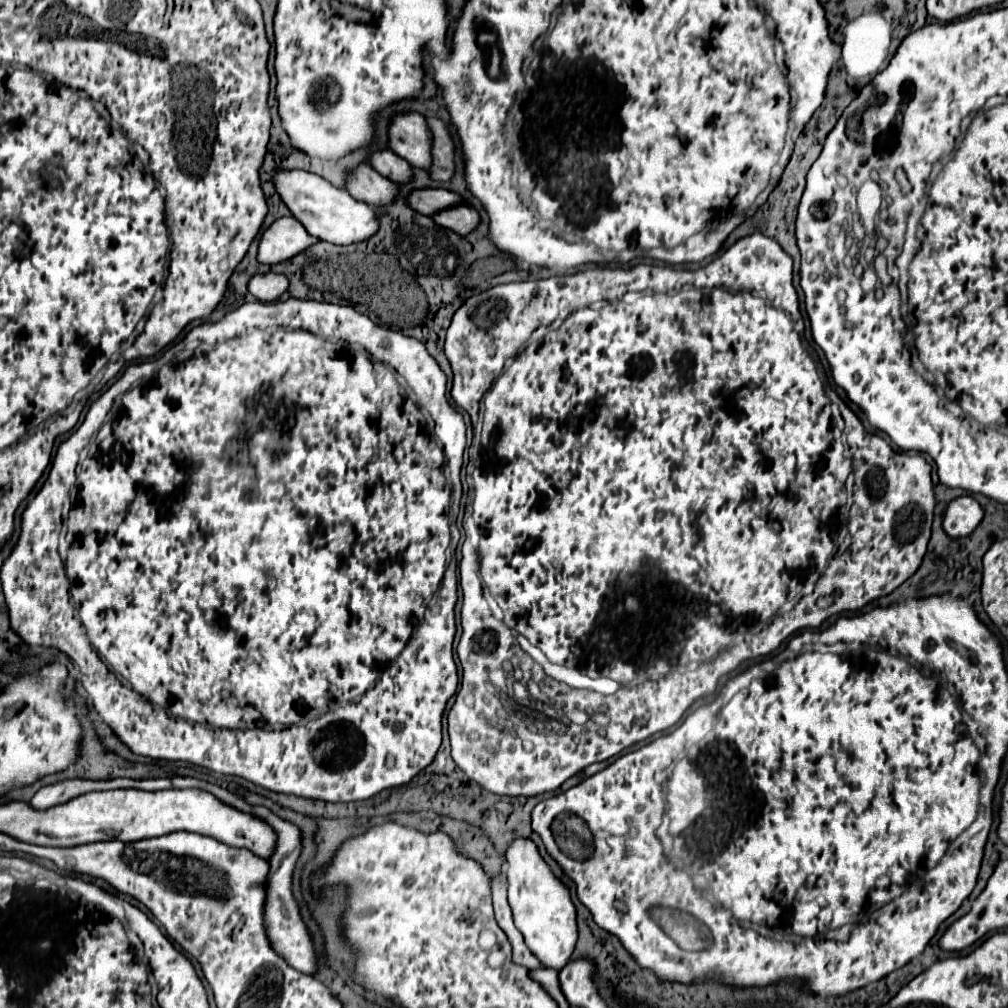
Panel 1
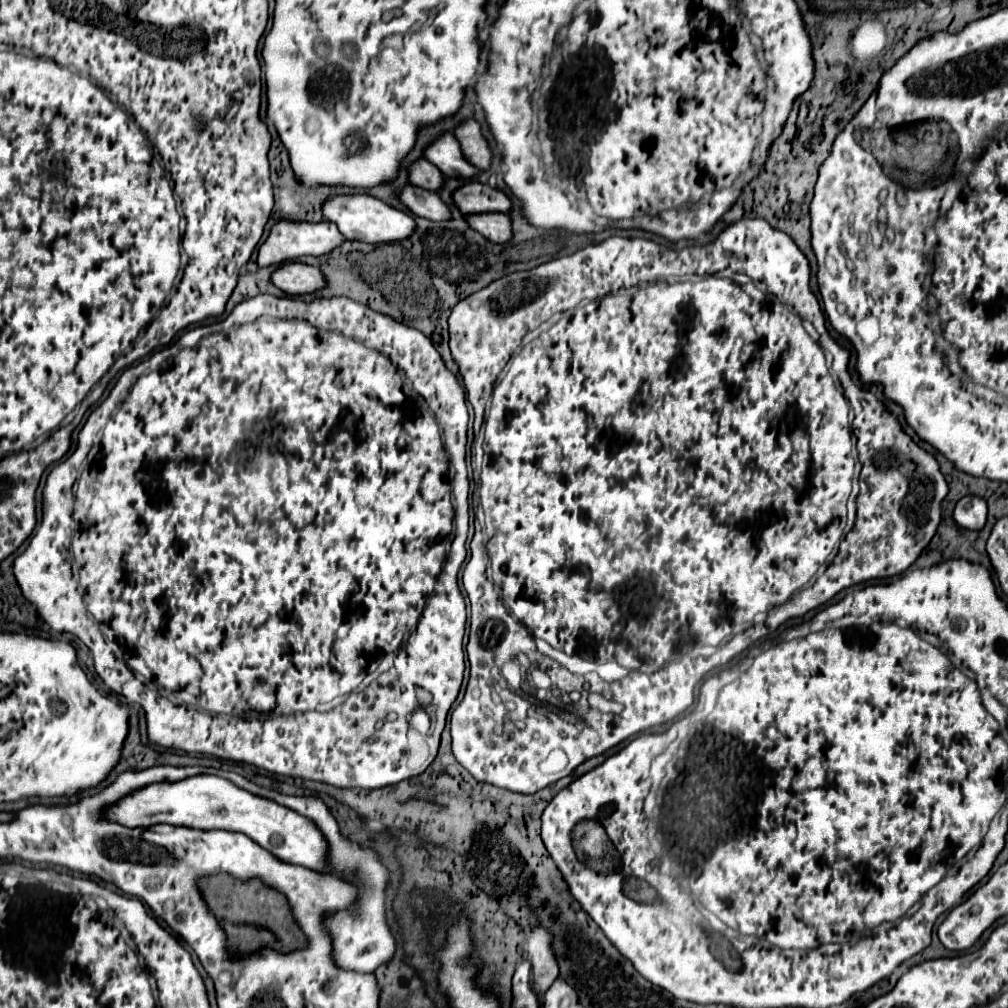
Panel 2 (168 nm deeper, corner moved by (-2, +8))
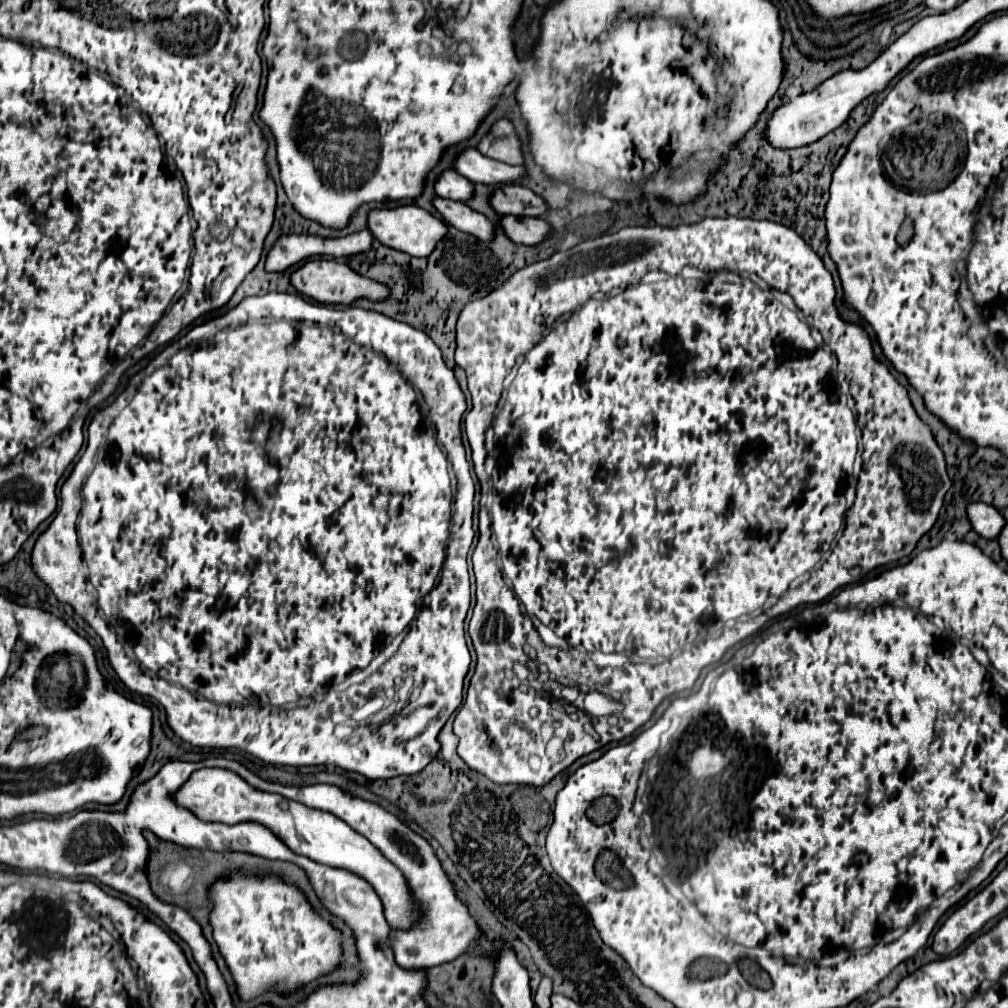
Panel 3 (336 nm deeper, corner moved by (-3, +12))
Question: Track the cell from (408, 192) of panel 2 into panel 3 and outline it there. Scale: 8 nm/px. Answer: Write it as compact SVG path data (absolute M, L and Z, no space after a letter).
M439 196L433 200L433 204L441 212L443 220L449 222L451 226L455 226L457 230L473 234L479 240L495 238L495 224L487 216L471 210L467 204L455 202L455 200L445 200Z

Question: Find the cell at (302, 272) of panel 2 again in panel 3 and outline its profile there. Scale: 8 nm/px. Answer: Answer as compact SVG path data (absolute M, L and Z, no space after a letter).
M311 260L297 268L291 276L291 284L301 292L307 294L309 298L321 302L321 304L353 304L359 298L371 300L371 302L385 302L391 296L391 290L387 284L375 282L367 276L361 276L347 264L335 262L335 260Z

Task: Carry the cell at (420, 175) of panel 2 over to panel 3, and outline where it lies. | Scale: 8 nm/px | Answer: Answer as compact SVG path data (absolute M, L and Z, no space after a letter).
M445 170L435 184L435 192L441 198L467 202L469 198L473 198L473 182L469 182L465 176L457 174L455 170Z

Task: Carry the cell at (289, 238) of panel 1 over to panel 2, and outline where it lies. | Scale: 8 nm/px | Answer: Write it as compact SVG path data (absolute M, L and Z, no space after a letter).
M280 220L272 226L266 242L260 246L258 252L258 266L270 266L280 264L286 260L294 260L300 256L322 256L330 252L332 248L340 246L344 242L344 236L338 232L338 228L332 222L292 222L292 220Z

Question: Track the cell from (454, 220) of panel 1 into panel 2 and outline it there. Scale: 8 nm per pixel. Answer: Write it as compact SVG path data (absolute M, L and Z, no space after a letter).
M482 212L482 214L468 214L466 222L472 226L472 230L484 234L492 242L508 242L512 236L510 230L510 218L502 212Z

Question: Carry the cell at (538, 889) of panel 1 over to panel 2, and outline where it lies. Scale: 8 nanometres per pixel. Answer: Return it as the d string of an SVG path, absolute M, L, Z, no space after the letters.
M532 926L528 934L528 960L532 962L534 982L544 994L548 986L558 978L556 954L552 954L552 934L542 926Z

